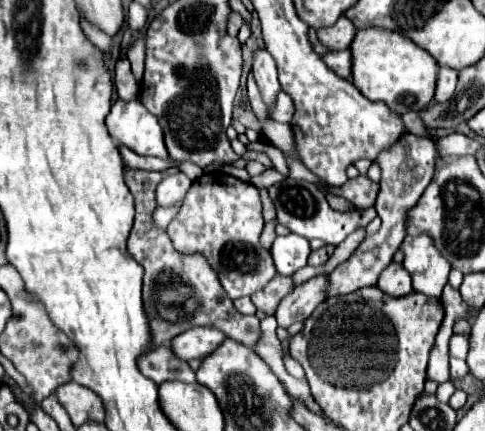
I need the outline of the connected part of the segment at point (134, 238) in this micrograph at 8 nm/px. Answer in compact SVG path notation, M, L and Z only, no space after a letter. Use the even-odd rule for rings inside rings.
M126 171L126 185L136 201L136 219L128 237L128 253L144 267L142 299L146 315L150 315L150 329L154 329L154 347L168 345L176 335L184 333L192 325L214 325L238 343L254 347L260 339L260 321L254 315L240 315L234 309L216 271L204 257L180 257L166 231L152 225L152 211L156 209L154 189L162 177L164 173L158 171ZM184 287L190 291L186 293Z

